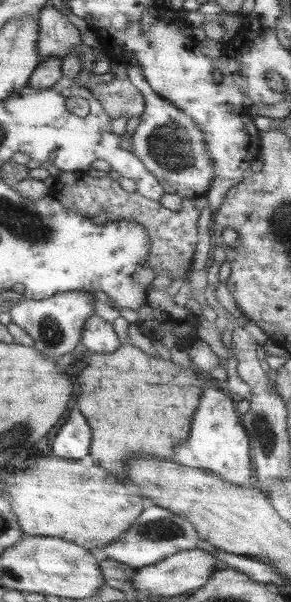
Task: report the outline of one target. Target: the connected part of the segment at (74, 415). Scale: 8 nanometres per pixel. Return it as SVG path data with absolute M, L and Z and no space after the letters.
M70 410L70 422L58 432L50 454L66 460L90 460L88 454L92 442L92 428L86 416L80 410Z

